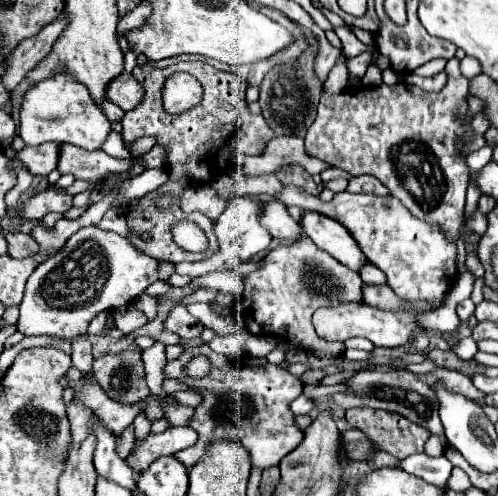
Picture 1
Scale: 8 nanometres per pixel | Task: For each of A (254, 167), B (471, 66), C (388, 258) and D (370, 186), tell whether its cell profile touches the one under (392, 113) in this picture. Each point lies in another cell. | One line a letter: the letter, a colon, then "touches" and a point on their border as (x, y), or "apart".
A: touches (312, 157)
B: touches (461, 72)
C: touches (420, 218)
D: touches (375, 178)

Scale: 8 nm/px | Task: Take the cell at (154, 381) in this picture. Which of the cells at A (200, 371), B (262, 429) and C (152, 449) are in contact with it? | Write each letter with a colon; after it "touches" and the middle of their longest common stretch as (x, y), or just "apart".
A: apart
B: touches (163, 369)
C: apart

